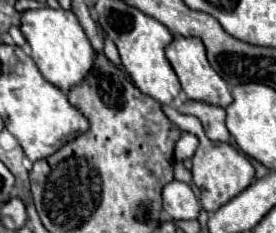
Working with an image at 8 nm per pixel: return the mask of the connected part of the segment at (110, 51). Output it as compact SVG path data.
M101 31L101 35L103 35L103 41L105 41L105 55L111 59L111 63L115 63L119 69L121 69L121 63L119 63L119 53L117 53L117 47L115 47L115 43L107 37L107 33L105 31Z

